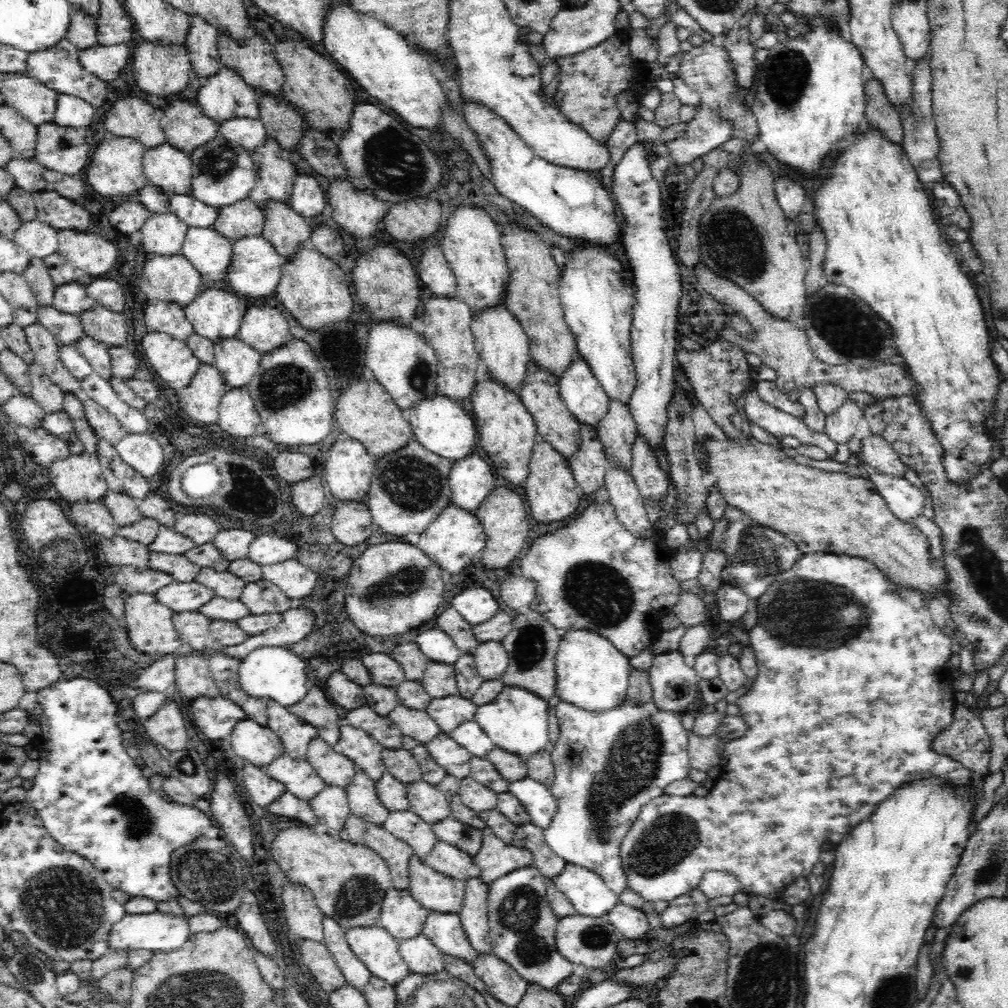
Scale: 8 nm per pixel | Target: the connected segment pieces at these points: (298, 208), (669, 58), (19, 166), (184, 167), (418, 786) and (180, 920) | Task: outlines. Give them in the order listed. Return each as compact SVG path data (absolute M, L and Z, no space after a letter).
M298 176L294 178L292 184L292 196L289 197L288 204L303 218L314 218L326 208L327 194L322 190L322 185L318 184L318 177Z
M668 22L657 32L657 61L659 65L664 67L665 76L670 74L670 79L672 76L680 78L679 68L685 54L680 50L681 42L676 36L676 31L676 24Z
M16 155L5 169L15 178L16 186L28 192L50 190L49 182L43 177L45 169L33 159L22 159Z
M164 143L146 148L143 172L149 184L159 186L169 197L174 193L192 192L190 155L172 144Z
M424 780L413 781L407 785L409 810L424 822L436 824L438 820L451 816L451 810L443 792Z
M156 909L150 915L133 915L126 913L122 920L113 924L112 930L108 932L108 950L152 950L154 953L174 952L179 949L188 936L191 936L189 916L168 915Z

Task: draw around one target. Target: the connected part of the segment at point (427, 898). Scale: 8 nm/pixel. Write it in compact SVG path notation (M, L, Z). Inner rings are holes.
M412 855L408 864L409 891L422 908L432 912L461 912L466 880L456 880Z

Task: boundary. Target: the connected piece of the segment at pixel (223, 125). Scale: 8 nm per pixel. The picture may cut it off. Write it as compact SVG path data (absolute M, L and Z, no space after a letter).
M228 118L218 122L218 134L232 140L236 144L243 145L250 151L256 148L269 136L263 122L259 118Z

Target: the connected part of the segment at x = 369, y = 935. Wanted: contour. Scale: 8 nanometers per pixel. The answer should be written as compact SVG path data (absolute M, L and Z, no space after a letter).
M353 925L345 933L349 947L370 970L371 975L387 981L388 985L396 985L409 972L408 965L399 953L397 939L387 930L378 925Z

